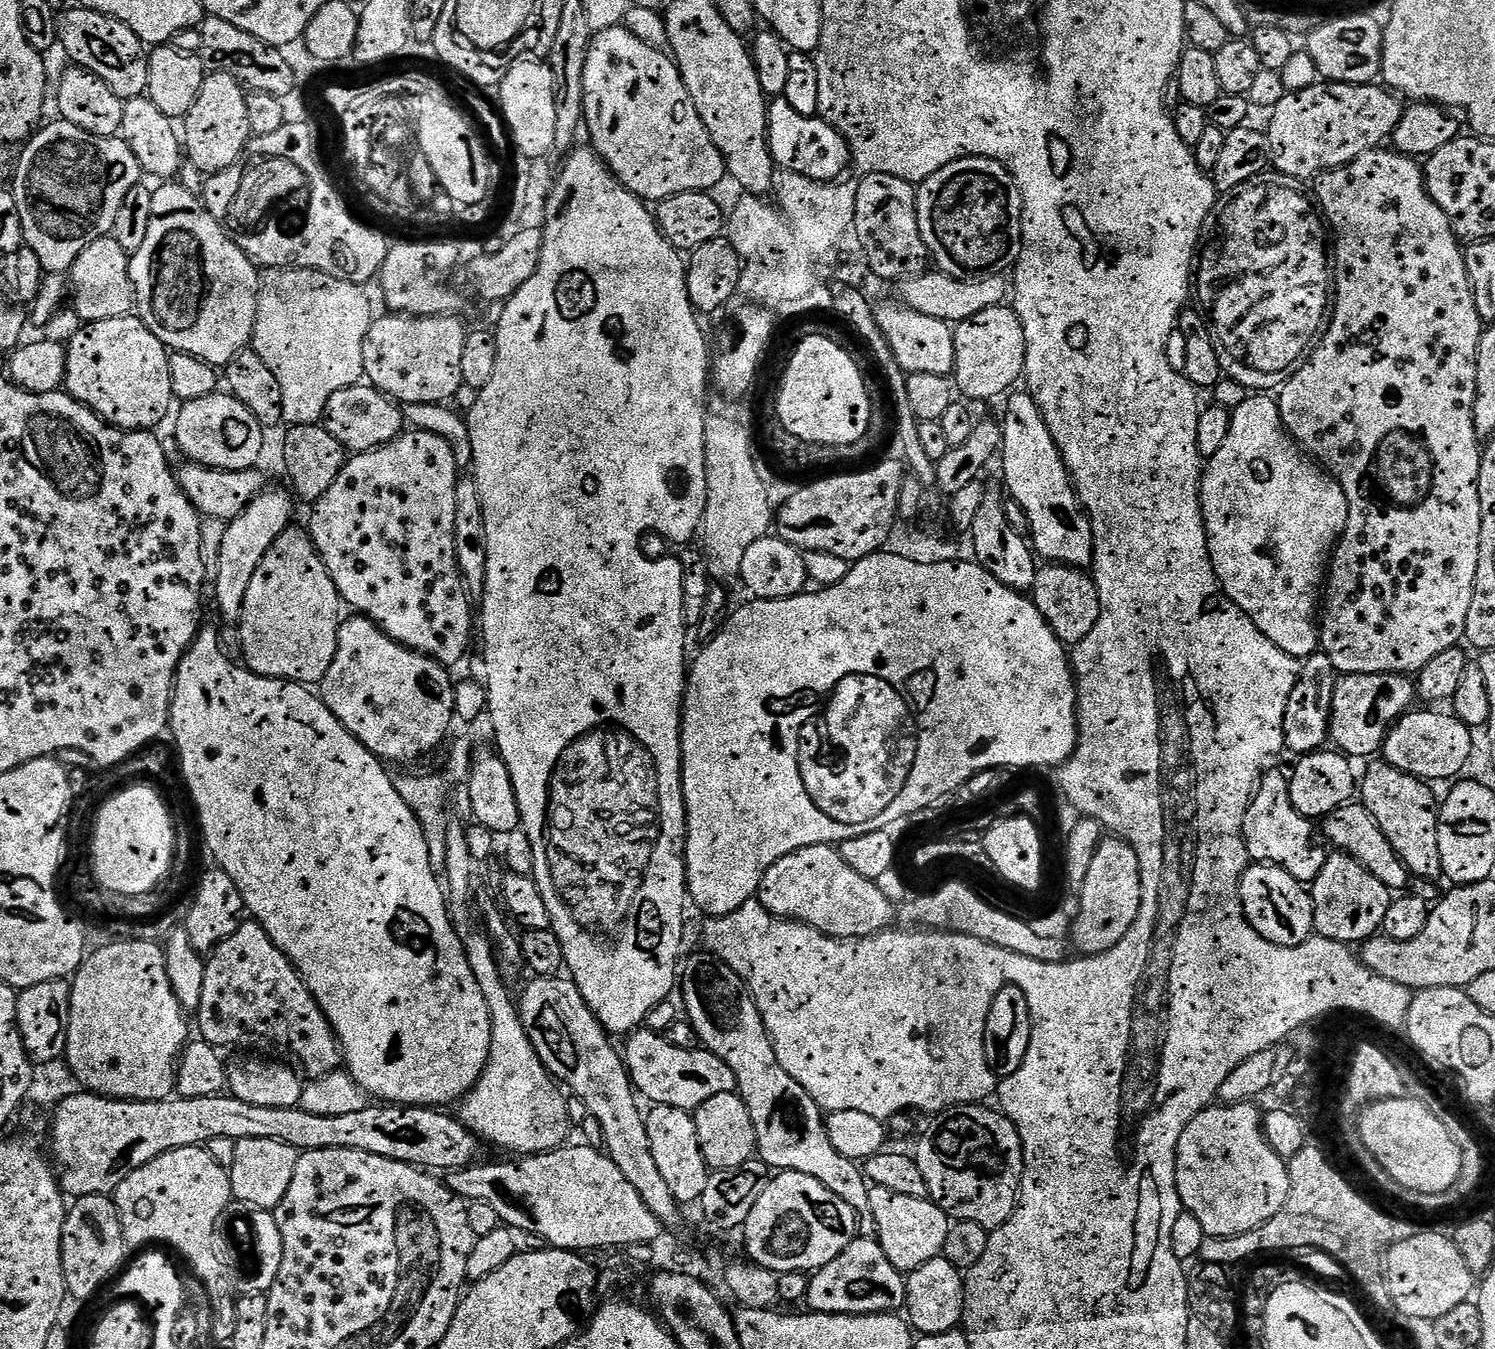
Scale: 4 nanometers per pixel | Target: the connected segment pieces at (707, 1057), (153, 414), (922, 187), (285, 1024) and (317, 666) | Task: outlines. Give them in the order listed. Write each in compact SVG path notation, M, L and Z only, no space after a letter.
M637 1030L627 1037L628 1045L622 1048L622 1059L632 1077L633 1085L645 1101L652 1100L653 1105L665 1104L671 1108L686 1108L695 1110L702 1106L702 1102L710 1102L714 1094L731 1092L737 1087L736 1075L731 1063L725 1057L703 1047L679 1048L668 1041L667 1035L651 1030Z
M136 314L98 320L89 323L67 345L68 378L66 391L69 396L99 413L109 424L125 430L152 430L169 416L174 408L172 378L170 376L170 352L157 329L151 323L139 320Z
M967 156L950 166L942 166L938 174L930 174L916 189L918 230L928 247L929 257L939 271L951 276L983 278L1004 274L1015 265L1022 250L1024 229L1024 197L1020 195L1017 177L1005 165L985 156Z
M259 922L241 923L240 928L234 934L230 934L221 944L217 944L214 951L207 957L207 977L204 980L204 990L202 994L202 1002L198 1009L200 1015L200 1032L199 1035L207 1044L213 1044L217 1050L225 1050L231 1044L241 1044L244 1048L261 1048L262 1051L281 1052L289 1061L295 1062L305 1073L309 1072L309 1077L315 1078L325 1076L331 1072L337 1071L342 1064L342 1049L340 1041L337 1039L332 1023L324 1016L324 1012L320 1009L320 1004L312 997L312 991L308 988L308 983L304 981L295 964L289 960L288 956L276 945L270 938L270 934L264 929L264 925Z
M289 526L276 539L274 546L266 550L266 558L262 558L258 570L254 570L254 579L250 581L250 590L246 590L246 602L240 619L244 646L242 660L251 672L257 672L259 676L316 686L326 678L330 666L336 661L336 651L340 649L342 601L315 541L305 529L303 532L296 527Z

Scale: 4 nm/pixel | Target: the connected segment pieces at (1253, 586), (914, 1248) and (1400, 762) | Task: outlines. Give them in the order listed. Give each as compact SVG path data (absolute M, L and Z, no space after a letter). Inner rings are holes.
M1252 394L1248 399L1231 409L1232 422L1226 434L1226 442L1213 454L1207 457L1204 475L1200 478L1200 505L1204 511L1204 525L1208 531L1208 548L1212 551L1212 565L1220 579L1223 595L1229 596L1242 611L1249 616L1260 630L1282 650L1292 653L1297 658L1313 656L1321 647L1320 628L1318 627L1318 605L1322 600L1322 589L1326 584L1326 573L1334 549L1340 543L1348 525L1348 495L1340 481L1325 470L1301 445L1292 438L1292 433L1284 425L1279 403L1268 394Z
M876 1188L869 1195L868 1208L876 1219L875 1235L886 1258L890 1258L892 1265L901 1274L918 1270L918 1266L926 1266L926 1262L943 1253L950 1227L950 1216L939 1203L937 1204L932 1198L900 1194L885 1188Z
M1409 711L1392 727L1384 740L1383 759L1396 768L1411 773L1412 776L1420 777L1425 782L1455 781L1461 775L1459 772L1472 760L1473 729L1455 714L1447 712L1447 716L1444 712L1416 711Z

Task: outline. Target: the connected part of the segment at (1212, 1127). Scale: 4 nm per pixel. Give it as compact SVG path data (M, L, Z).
M1220 1102L1215 1106L1203 1108L1200 1113L1188 1123L1186 1130L1182 1130L1182 1138L1176 1147L1176 1189L1180 1195L1180 1203L1187 1211L1194 1213L1198 1218L1198 1222L1202 1222L1205 1233L1207 1233L1208 1236L1237 1236L1243 1232L1261 1228L1267 1220L1277 1216L1281 1210L1288 1205L1288 1199L1292 1193L1292 1179L1288 1173L1288 1164L1286 1163L1285 1157L1275 1152L1270 1146L1268 1139L1265 1138L1261 1109L1256 1109L1252 1104L1255 1103L1225 1104Z

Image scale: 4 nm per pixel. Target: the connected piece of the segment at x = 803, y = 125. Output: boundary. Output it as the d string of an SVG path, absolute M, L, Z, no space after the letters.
M783 98L773 99L768 109L768 144L772 147L772 158L785 173L805 176L821 182L839 181L839 176L853 163L852 146L843 133L819 115L803 116Z

